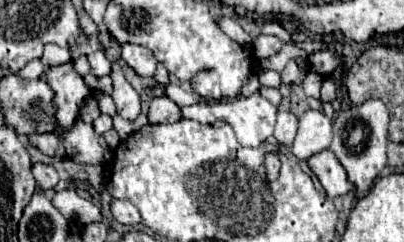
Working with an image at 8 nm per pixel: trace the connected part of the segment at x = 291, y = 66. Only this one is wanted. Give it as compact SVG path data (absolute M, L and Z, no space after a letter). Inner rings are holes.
M289 60L289 64L285 66L285 70L281 72L282 82L285 84L295 84L295 82L303 82L303 78L305 78L305 70L301 70L299 66L297 66L297 62L295 60Z

